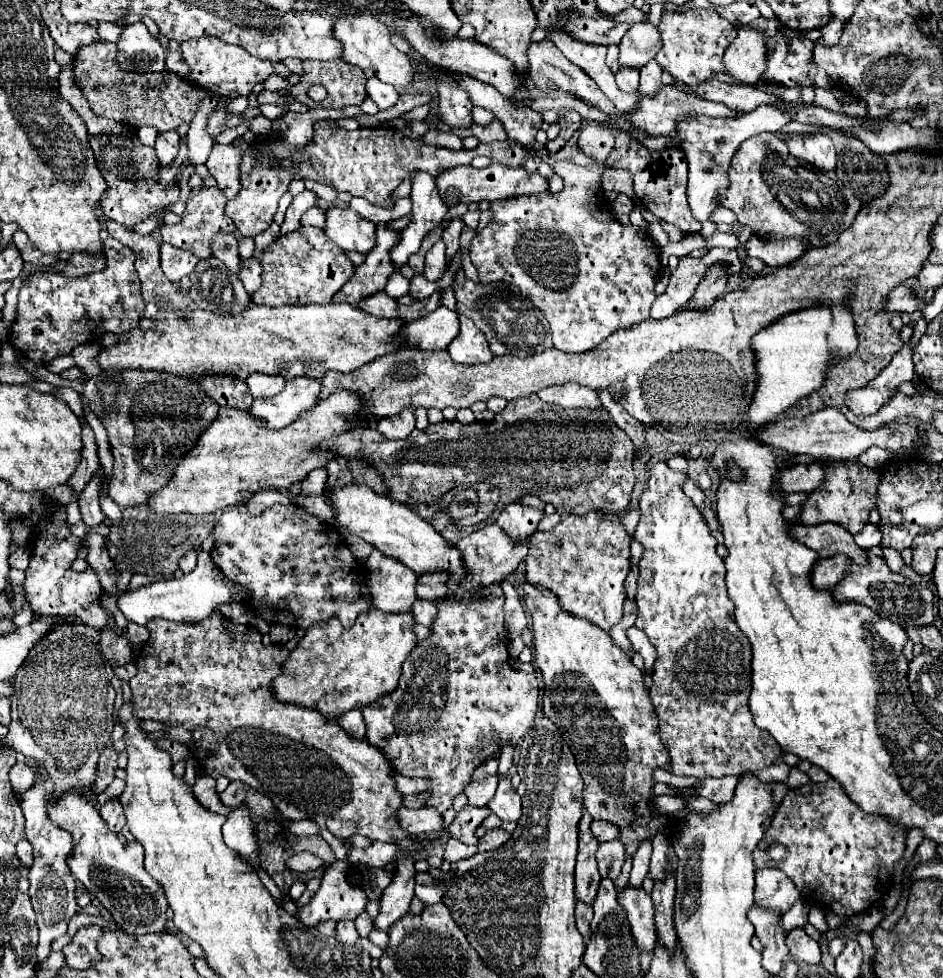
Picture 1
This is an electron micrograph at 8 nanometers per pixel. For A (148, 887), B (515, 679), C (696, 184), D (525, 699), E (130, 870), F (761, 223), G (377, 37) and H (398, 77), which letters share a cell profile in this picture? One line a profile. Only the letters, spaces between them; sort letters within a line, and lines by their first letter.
A E
B D
C
F
G H

